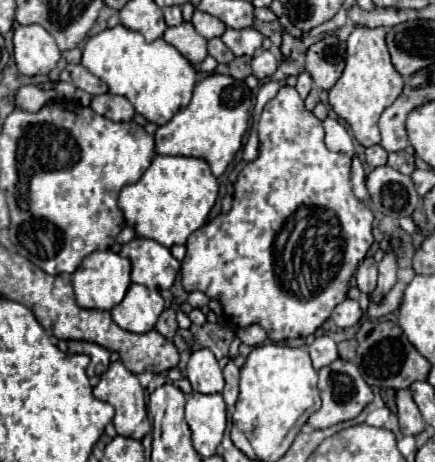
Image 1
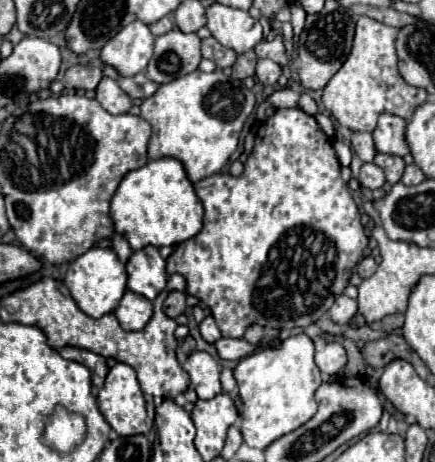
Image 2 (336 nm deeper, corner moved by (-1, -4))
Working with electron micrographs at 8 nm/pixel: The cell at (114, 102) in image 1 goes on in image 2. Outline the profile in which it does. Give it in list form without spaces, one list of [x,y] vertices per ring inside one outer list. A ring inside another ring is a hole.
[[[103,76],[97,86],[97,100],[109,114],[125,114],[133,106],[131,98],[119,88],[117,80]]]

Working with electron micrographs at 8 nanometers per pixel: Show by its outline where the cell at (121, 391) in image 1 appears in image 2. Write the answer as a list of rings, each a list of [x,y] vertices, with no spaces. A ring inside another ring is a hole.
[[[119,362],[119,364],[115,364],[109,370],[109,374],[105,378],[105,384],[99,390],[97,402],[99,402],[101,414],[105,416],[105,420],[109,422],[109,426],[119,436],[147,434],[152,428],[153,422],[147,416],[146,402],[143,400],[143,392],[141,392],[139,382],[137,382],[137,372],[131,366],[127,366],[127,364],[121,364]]]

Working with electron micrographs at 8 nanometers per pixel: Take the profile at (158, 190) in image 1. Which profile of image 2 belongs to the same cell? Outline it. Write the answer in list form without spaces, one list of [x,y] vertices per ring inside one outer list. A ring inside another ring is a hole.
[[[159,158],[125,174],[111,198],[109,216],[115,232],[129,242],[131,250],[141,250],[143,246],[161,248],[189,240],[201,230],[203,204],[199,202],[183,164],[175,158]]]

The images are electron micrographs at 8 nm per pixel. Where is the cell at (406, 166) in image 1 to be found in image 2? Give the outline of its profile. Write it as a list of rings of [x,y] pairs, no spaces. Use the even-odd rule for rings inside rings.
[[[377,154],[373,160],[379,168],[383,168],[385,178],[389,184],[395,184],[401,180],[401,174],[405,170],[405,162],[401,156],[387,156],[387,154]]]

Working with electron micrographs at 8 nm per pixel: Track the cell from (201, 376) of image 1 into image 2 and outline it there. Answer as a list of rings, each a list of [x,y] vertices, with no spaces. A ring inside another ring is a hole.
[[[191,352],[183,368],[189,374],[191,384],[201,400],[211,400],[221,392],[221,364],[207,352]]]

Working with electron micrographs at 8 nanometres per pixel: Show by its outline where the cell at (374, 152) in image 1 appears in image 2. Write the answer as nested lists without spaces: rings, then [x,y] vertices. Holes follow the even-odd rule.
[[[353,132],[351,134],[351,146],[363,162],[373,162],[375,146],[373,146],[373,136],[369,132]]]

